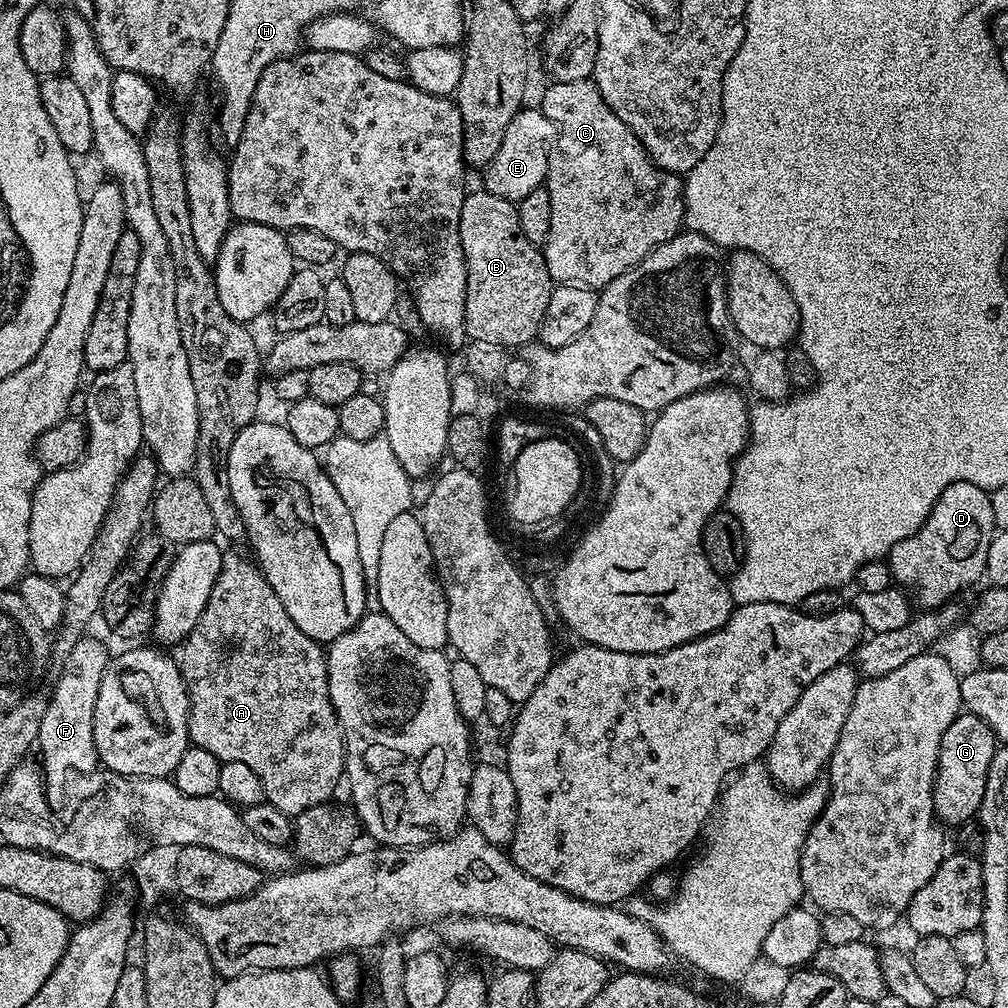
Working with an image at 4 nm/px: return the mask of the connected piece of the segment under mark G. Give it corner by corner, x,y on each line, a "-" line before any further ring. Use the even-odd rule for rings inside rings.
961,711
942,734
936,781
934,782
934,810
941,825
959,826
979,813
988,794
990,773
996,760
996,735
973,712

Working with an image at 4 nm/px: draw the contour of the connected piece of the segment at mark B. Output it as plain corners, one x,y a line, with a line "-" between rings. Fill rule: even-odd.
483,190
469,191
462,202
460,241
468,271
466,274
468,336
494,342
498,347
507,350
516,350
533,343
540,331
542,314
546,314
546,305
550,302
554,282
550,278
550,270
546,270
543,251
532,244
530,238
526,238
526,234
522,234
516,204
506,198
498,198
498,194
490,194

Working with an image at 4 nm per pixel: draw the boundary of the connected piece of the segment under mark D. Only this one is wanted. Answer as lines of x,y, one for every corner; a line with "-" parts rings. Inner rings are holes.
954,482
942,490
919,533
888,551
891,579
910,590
921,609
940,608
985,575
986,554
990,554
990,542
997,531
991,495
970,482

